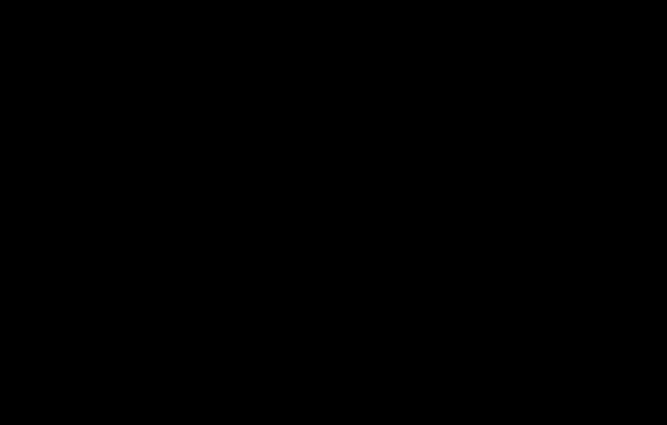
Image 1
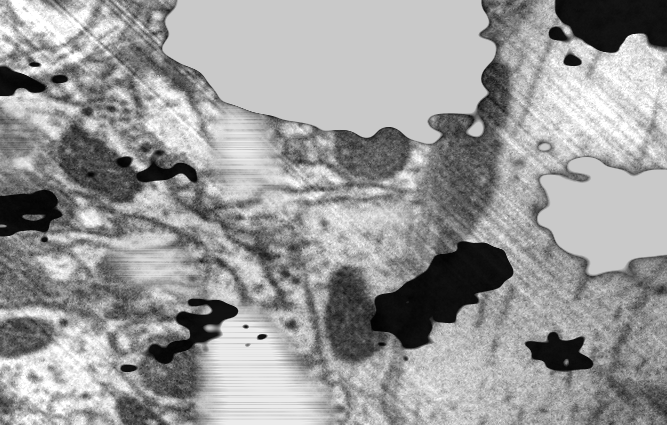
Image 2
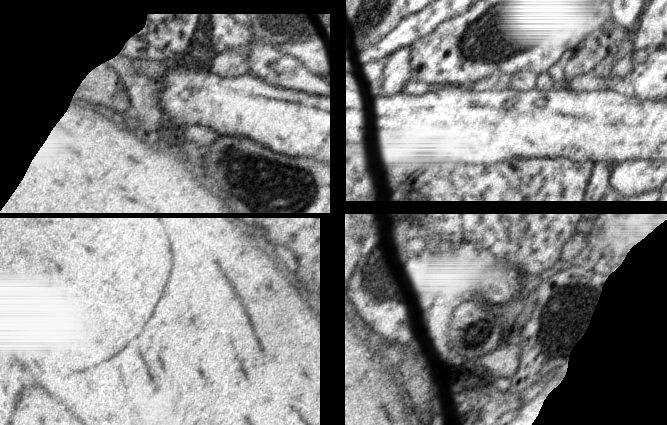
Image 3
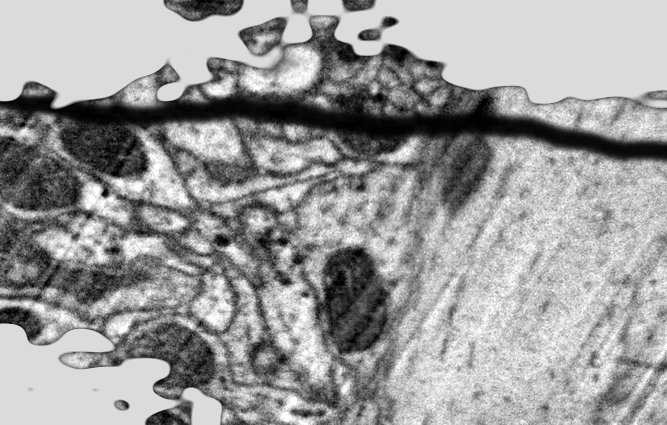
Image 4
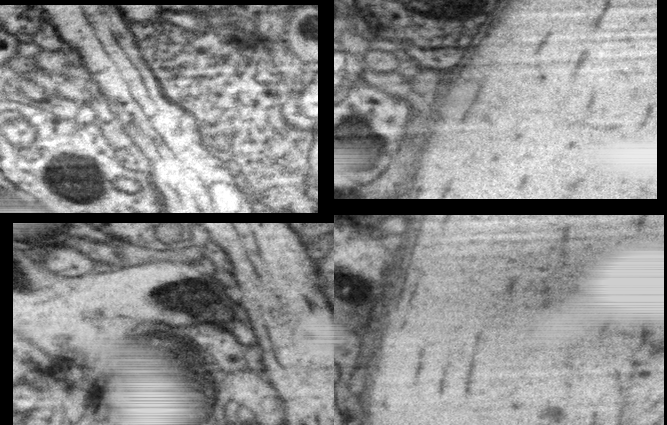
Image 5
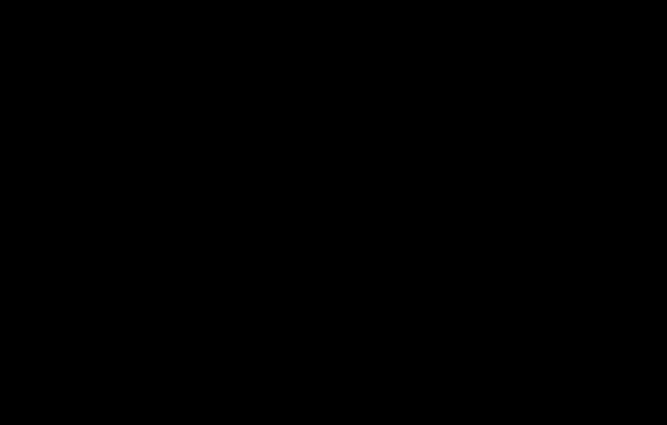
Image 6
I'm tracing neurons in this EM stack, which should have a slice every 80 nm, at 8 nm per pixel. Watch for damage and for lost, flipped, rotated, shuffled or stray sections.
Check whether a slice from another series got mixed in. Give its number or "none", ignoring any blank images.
none

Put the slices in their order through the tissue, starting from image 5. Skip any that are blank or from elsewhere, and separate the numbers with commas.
5, 3, 4, 2

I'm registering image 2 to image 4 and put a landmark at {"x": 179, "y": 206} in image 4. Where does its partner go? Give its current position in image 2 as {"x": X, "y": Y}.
{"x": 178, "y": 222}

